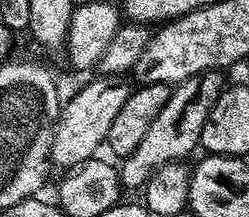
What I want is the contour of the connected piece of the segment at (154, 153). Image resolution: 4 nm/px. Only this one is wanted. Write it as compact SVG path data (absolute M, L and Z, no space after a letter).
M208 69L186 79L170 92L167 104L155 115L151 127L147 127L139 147L120 162L121 184L126 190L140 190L159 167L172 161L185 161L188 153L198 152L203 123L207 123L207 115L211 115L211 107L215 107L215 99L219 99L223 88L220 76L218 70Z

